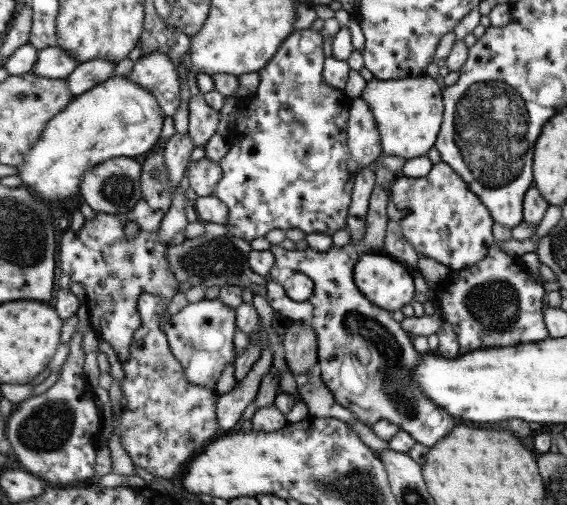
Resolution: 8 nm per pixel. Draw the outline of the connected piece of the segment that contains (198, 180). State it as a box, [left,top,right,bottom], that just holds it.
[187,156,223,196]

